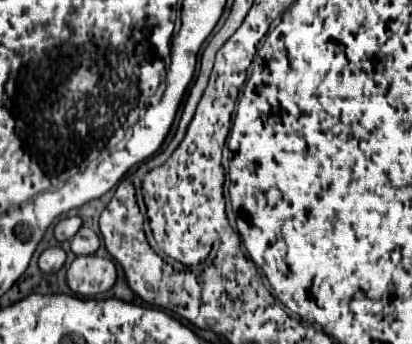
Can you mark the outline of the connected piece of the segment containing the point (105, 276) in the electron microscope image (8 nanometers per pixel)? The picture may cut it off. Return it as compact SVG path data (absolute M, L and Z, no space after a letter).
M78 256L66 272L68 288L84 298L110 290L116 282L116 266L108 258Z

